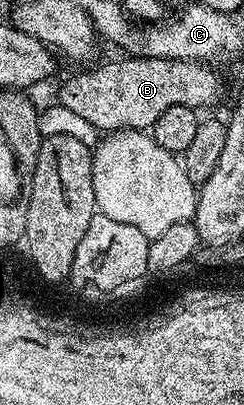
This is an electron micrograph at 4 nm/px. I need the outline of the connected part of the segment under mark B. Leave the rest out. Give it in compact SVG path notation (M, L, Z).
M118 56L115 62L106 62L95 70L86 70L83 74L74 74L58 90L58 102L70 114L75 114L82 122L95 126L101 132L115 130L149 131L168 112L168 108L183 106L199 112L206 112L209 106L218 106L222 102L222 82L210 71L207 65L198 62L185 62L175 58L135 58Z

